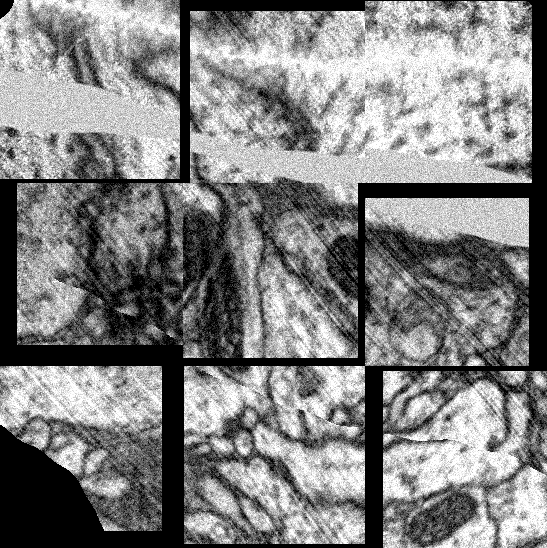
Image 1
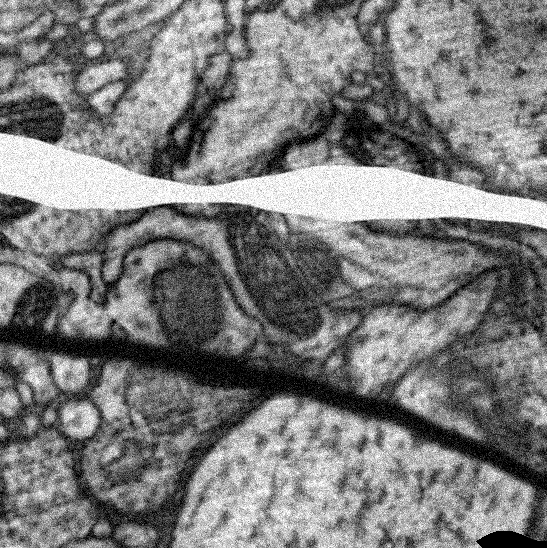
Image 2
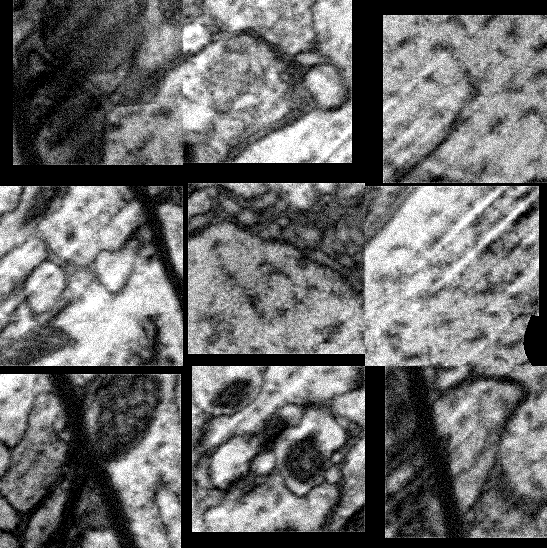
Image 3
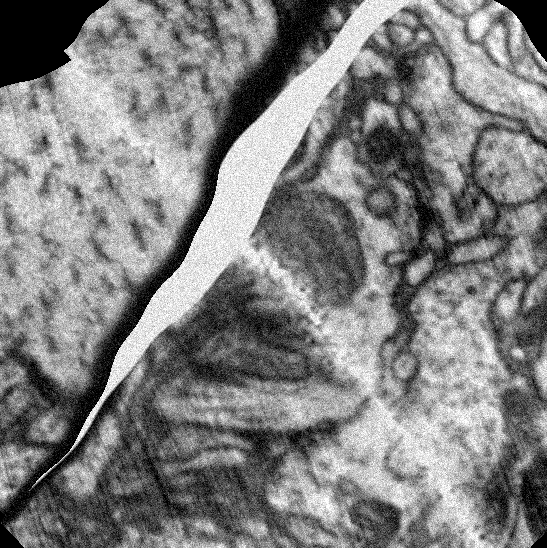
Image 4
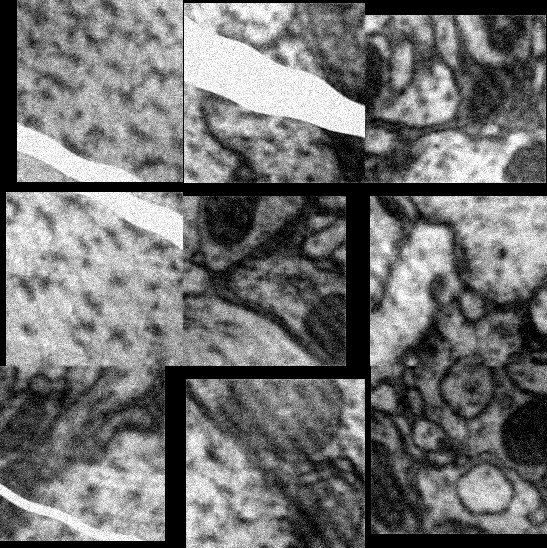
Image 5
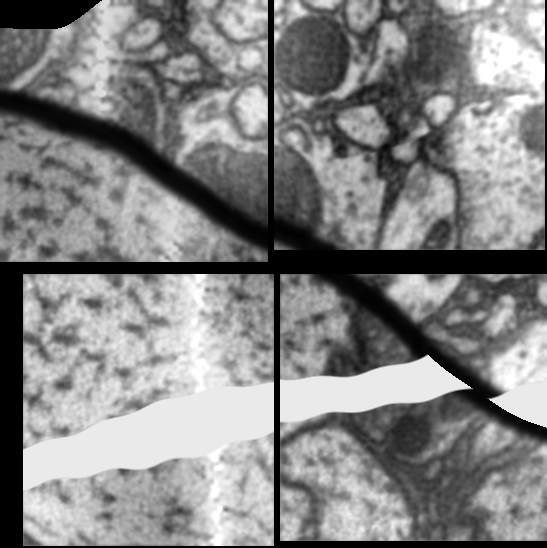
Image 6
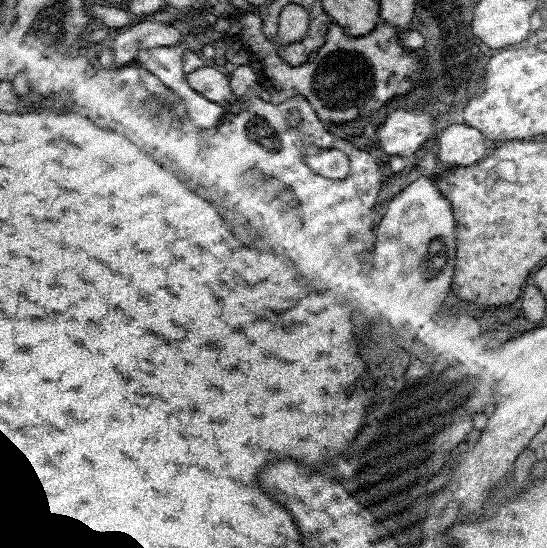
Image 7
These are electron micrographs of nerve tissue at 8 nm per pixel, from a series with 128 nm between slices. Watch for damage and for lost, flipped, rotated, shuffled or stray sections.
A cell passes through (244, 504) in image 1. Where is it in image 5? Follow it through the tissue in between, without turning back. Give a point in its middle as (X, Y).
(533, 435)

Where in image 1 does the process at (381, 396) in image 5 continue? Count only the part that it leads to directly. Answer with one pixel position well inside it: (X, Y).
(461, 433)

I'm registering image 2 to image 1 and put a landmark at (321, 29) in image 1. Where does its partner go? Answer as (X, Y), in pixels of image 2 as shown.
(400, 445)

